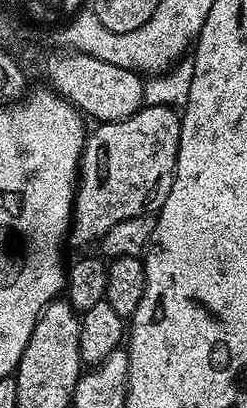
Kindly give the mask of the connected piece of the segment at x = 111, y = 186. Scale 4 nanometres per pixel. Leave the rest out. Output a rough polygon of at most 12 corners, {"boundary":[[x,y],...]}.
{"boundary":[[144,105],[86,135],[70,241],[173,188],[181,117]]}

